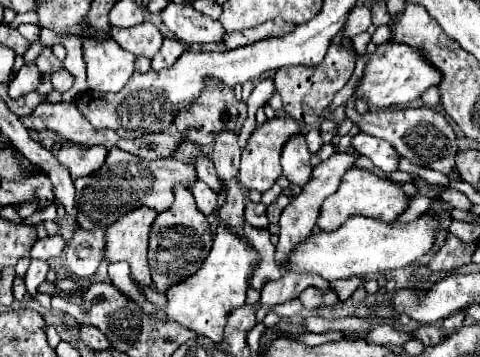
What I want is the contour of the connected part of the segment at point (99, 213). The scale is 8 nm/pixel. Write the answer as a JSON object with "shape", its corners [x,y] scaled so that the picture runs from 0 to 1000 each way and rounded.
{"shape":[[[229,415],[221,454],[196,487],[158,504],[158,622],[175,644],[225,639],[242,611],[263,599],[275,583],[317,583],[325,594],[350,588],[358,571],[358,532],[367,521],[400,527],[408,510],[408,482],[400,459],[371,454],[367,443],[333,443],[333,448],[300,448],[250,415]]]}

